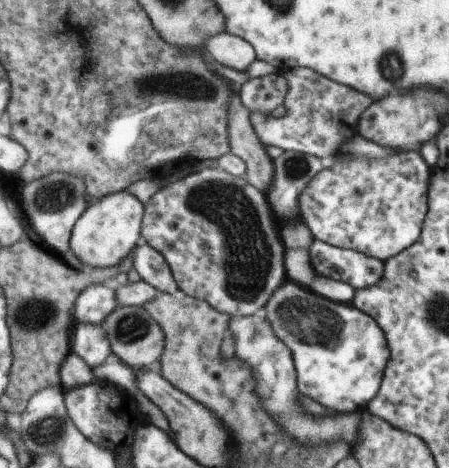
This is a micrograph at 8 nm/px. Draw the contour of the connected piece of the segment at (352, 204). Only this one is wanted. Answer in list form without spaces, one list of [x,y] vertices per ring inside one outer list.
[[[413,150],[390,152],[378,159],[354,158],[333,160],[323,164],[323,168],[311,177],[307,186],[298,194],[297,204],[299,218],[307,225],[313,239],[317,239],[324,243],[327,242],[328,245],[337,246],[337,248],[340,249],[351,249],[352,251],[357,251],[358,253],[373,257],[380,261],[387,261],[388,258],[395,257],[396,254],[403,252],[405,248],[411,246],[419,236],[423,219],[425,218],[425,214],[427,214],[428,200],[426,192],[428,189],[430,173],[431,168],[428,166],[428,163],[425,162],[423,156],[419,152]]]

